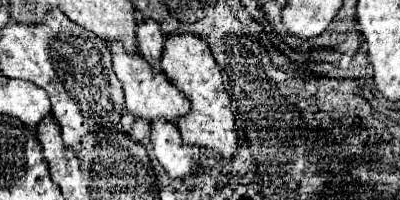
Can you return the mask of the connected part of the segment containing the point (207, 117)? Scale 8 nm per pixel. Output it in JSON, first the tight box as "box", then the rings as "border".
{"box":[160,33,238,157],"border":[[[172,33],[166,37],[166,45],[160,59],[160,69],[166,73],[166,77],[176,85],[188,101],[192,103],[188,115],[182,115],[176,119],[176,125],[184,137],[184,143],[188,145],[212,145],[212,149],[220,151],[226,157],[232,157],[236,151],[238,133],[234,127],[234,115],[230,111],[230,97],[224,89],[220,69],[214,61],[214,55],[210,47],[196,35],[196,33]]]}

